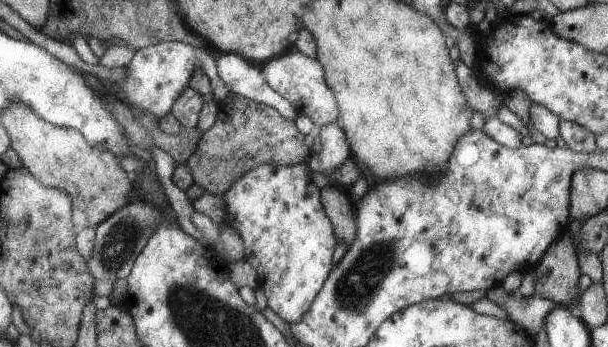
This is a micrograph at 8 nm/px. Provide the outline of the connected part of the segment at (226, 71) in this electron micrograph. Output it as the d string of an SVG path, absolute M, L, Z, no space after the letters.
M229 52L219 57L217 67L219 79L229 87L231 93L272 107L287 121L294 121L298 117L294 104L281 97L265 81L260 66Z

